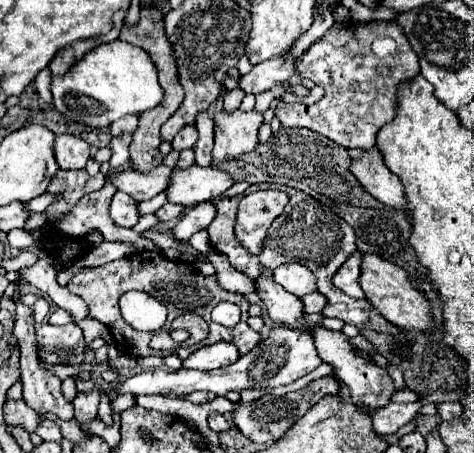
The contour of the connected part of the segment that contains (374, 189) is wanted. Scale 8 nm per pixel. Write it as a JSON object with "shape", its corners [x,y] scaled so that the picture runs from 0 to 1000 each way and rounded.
{"shape":[[[795,327],[778,331],[762,353],[749,353],[741,366],[741,380],[762,402],[762,411],[791,433],[800,446],[842,459],[854,472],[863,472],[859,442],[854,442],[854,411],[846,397],[808,362],[808,349]]]}

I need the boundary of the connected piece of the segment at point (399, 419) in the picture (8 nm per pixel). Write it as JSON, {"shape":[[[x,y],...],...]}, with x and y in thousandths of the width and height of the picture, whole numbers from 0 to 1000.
{"shape":[[[888,887],[871,892],[816,892],[812,901],[800,901],[783,914],[787,945],[800,962],[829,962],[850,936],[871,927],[888,901]]]}

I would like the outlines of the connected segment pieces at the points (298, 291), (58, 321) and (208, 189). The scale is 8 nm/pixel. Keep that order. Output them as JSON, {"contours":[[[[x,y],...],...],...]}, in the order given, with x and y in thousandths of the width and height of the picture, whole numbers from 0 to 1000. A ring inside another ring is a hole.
{"contours":[[[[614,578],[614,583],[597,583],[576,600],[576,618],[584,627],[593,627],[605,645],[622,649],[622,653],[643,653],[652,645],[669,640],[665,627],[665,609],[660,600],[652,600],[652,592],[643,592],[631,578]]],[[[118,678],[103,700],[103,713],[110,717],[131,720],[152,711],[154,706],[146,691],[127,678]]],[[[407,362],[399,371],[365,371],[348,428],[357,446],[399,459],[470,428],[487,406],[492,397],[483,384],[466,380],[462,371],[424,371]]]]}

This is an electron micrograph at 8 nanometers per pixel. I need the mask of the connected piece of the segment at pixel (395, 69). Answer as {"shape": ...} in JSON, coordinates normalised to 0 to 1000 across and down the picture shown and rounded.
{"shape":[[[741,49],[736,57],[694,62],[694,71],[686,71],[686,79],[627,137],[627,159],[673,185],[686,199],[686,212],[660,234],[589,225],[580,256],[593,278],[652,283],[728,327],[778,331],[791,322],[795,287],[833,256],[838,185],[884,159],[884,132],[842,53]]]}

